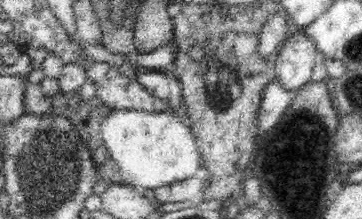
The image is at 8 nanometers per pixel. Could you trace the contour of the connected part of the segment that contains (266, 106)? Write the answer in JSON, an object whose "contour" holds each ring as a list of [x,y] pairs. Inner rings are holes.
{"contour":[[[276,80],[267,84],[259,108],[258,134],[265,134],[282,119],[295,96],[297,91],[285,90]]]}

